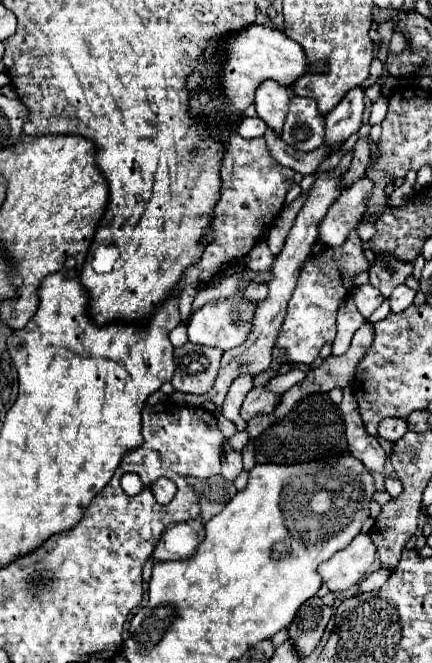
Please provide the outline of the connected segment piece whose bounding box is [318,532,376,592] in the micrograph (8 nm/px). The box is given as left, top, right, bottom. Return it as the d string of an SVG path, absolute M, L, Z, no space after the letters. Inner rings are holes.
M358 534L344 550L318 566L324 584L332 590L348 590L356 586L370 570L376 558L376 548L368 534Z

